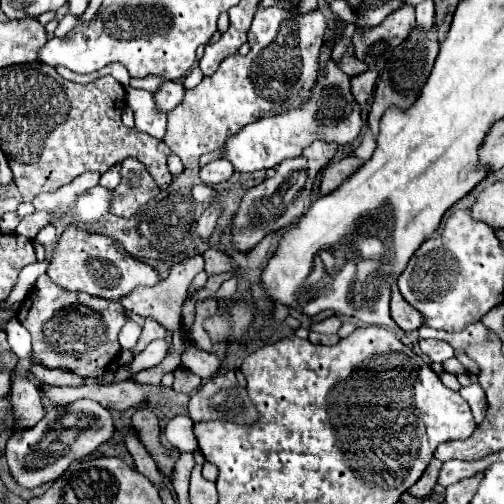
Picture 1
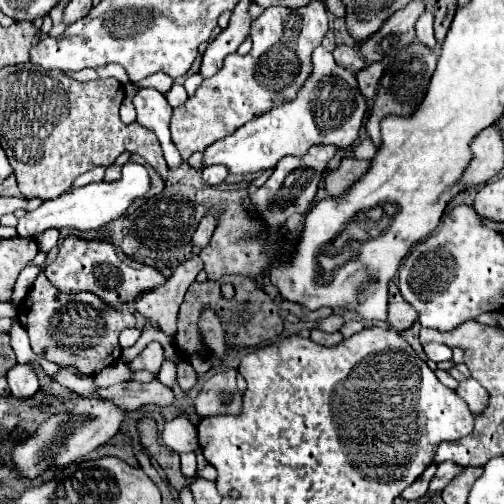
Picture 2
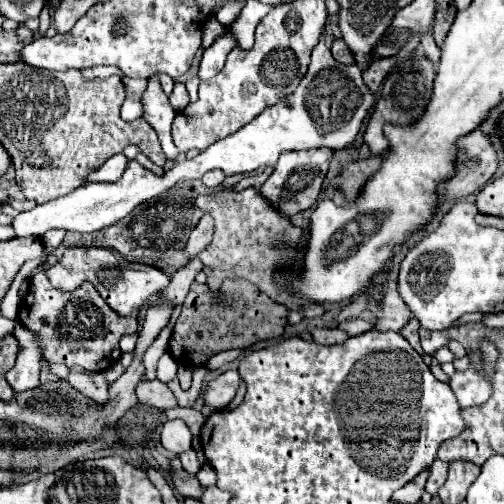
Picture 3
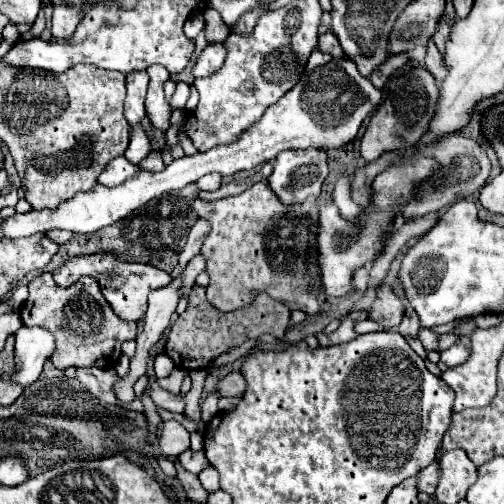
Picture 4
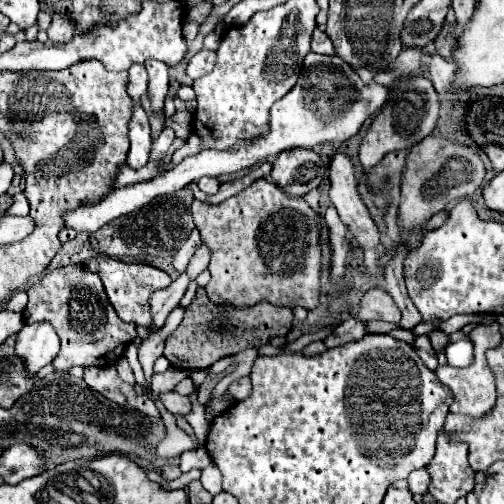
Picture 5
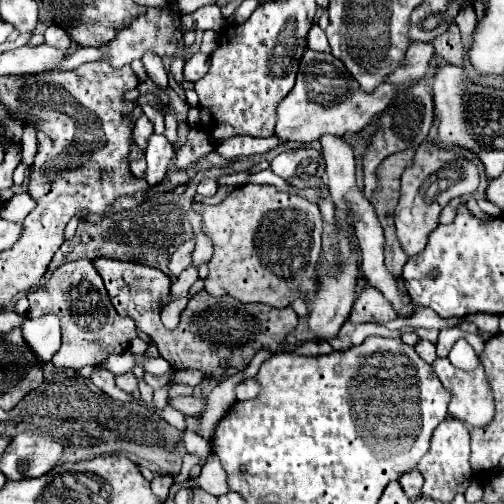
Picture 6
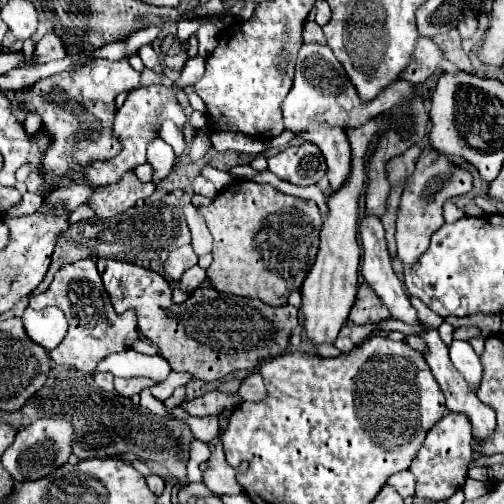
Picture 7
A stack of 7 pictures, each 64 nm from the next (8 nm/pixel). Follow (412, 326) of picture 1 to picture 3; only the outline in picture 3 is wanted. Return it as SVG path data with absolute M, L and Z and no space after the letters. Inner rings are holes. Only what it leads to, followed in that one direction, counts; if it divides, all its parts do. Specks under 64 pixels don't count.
M388 280L386 282L386 290L384 290L384 302L380 304L380 314L378 314L378 322L376 328L380 330L402 330L408 320L412 318L410 308L406 306L406 302L400 298L398 288L396 288L396 280Z

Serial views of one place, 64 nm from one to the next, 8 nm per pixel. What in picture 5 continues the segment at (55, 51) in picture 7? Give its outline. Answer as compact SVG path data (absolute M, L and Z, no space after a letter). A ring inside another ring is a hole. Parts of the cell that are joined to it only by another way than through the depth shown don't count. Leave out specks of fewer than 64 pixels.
M54 14L52 24L48 28L48 38L52 42L68 42L76 32L76 20L66 14Z

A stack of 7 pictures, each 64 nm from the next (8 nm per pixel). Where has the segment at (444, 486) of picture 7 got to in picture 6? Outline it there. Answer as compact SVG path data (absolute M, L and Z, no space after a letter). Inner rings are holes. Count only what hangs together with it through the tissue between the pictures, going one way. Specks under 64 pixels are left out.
M446 418L432 436L432 450L424 460L420 460L418 470L424 476L424 488L422 494L436 500L436 502L452 502L456 494L464 494L470 482L474 480L474 472L470 468L470 440L468 440L468 428L460 420Z

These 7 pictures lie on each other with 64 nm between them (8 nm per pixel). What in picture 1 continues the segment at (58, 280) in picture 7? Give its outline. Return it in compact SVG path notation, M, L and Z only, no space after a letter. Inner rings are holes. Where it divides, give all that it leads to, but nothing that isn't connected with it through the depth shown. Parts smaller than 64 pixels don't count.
M42 274L22 302L16 318L32 334L32 362L46 368L66 368L88 378L102 376L108 364L118 358L118 334L126 322L126 312L118 302L94 298L84 292L68 292Z

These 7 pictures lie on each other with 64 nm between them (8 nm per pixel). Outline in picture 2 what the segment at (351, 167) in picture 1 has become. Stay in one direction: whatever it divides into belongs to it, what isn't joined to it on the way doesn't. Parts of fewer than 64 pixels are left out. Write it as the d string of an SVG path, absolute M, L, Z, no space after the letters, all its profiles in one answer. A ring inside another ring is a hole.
M344 158L340 166L332 172L328 172L324 180L324 188L330 196L342 196L370 166L370 160L358 160L358 158Z

